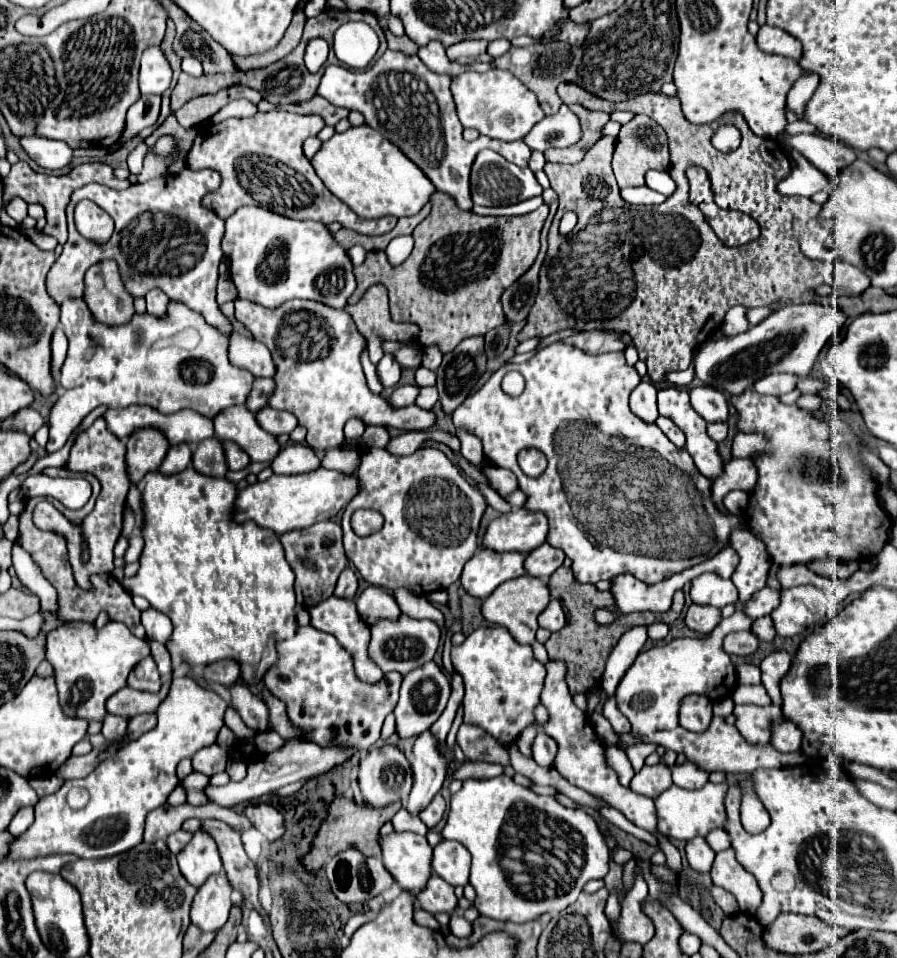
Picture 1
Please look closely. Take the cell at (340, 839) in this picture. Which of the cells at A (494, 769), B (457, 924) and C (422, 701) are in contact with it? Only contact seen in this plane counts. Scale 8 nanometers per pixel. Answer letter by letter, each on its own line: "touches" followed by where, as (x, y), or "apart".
A: apart
B: apart
C: apart

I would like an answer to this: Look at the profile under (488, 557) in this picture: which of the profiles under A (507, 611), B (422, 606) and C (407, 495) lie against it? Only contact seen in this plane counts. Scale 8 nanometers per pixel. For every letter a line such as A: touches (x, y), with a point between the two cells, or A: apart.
A: touches (502, 584)
B: apart
C: touches (467, 561)

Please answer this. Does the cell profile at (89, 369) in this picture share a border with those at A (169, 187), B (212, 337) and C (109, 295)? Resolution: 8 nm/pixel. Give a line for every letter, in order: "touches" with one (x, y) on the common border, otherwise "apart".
A: touches (69, 297)
B: touches (97, 377)
C: touches (87, 305)

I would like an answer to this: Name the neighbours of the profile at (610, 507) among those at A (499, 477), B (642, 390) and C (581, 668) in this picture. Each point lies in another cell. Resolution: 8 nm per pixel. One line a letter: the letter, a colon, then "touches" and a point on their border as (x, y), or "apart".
A: touches (509, 470)
B: touches (632, 412)
C: touches (577, 579)

